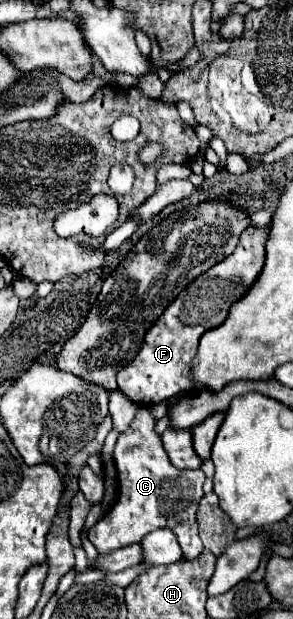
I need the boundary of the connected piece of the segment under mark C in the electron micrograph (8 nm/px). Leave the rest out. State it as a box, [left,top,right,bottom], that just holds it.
[88,407,206,561]

